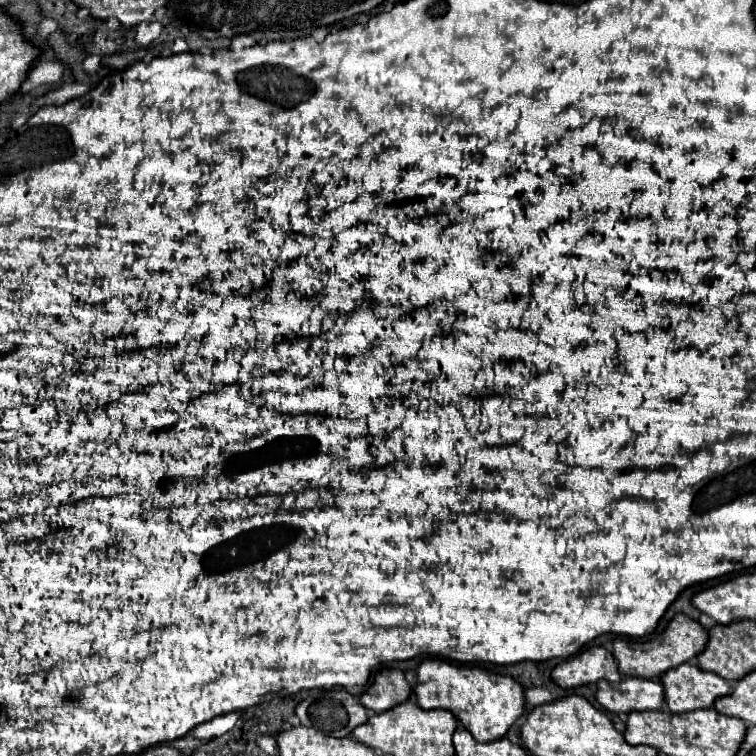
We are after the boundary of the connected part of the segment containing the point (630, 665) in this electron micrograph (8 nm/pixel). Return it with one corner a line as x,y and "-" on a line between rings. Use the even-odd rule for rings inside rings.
675,615
661,637
651,639
651,641
639,641
639,643
637,641
617,639
613,643
613,649
615,649
615,659
617,659
617,665
619,665
619,671
625,677
659,679
663,673
677,667
679,663
687,663
693,657
697,657
705,649
707,639
709,639
709,635
699,625
699,621
695,621
695,619
687,617
687,615

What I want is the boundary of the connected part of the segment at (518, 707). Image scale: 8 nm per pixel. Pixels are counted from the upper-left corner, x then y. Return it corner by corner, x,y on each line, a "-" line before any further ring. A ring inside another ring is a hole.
425,659
417,669
417,685
413,691
423,709
449,709
477,741
503,739
525,711
523,687
513,677
445,659

